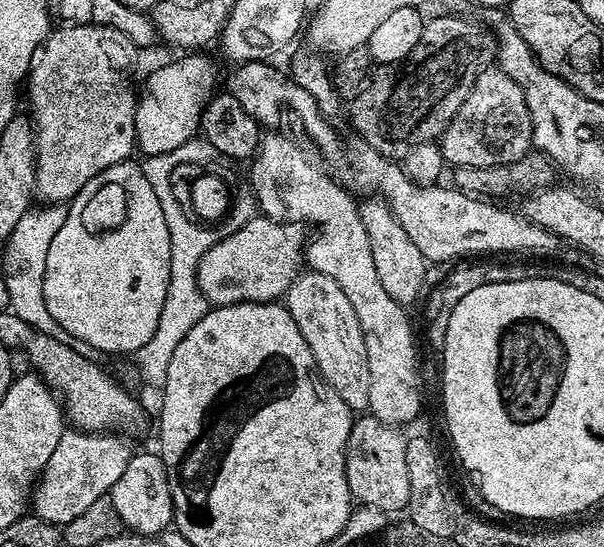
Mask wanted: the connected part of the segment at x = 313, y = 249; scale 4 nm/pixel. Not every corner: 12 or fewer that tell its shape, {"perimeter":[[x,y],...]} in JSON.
{"perimeter":[[261,137],[263,216],[319,236],[304,260],[348,294],[369,415],[422,408],[407,309],[384,290],[359,201],[305,143]]}

